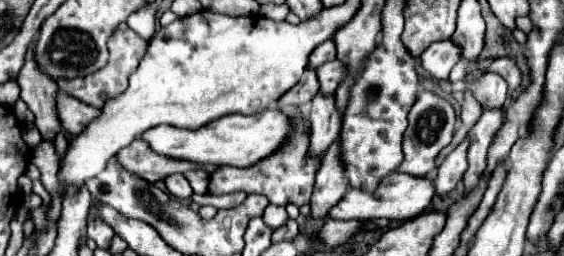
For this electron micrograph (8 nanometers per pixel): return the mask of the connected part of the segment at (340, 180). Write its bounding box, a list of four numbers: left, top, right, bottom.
[311,140,347,218]

